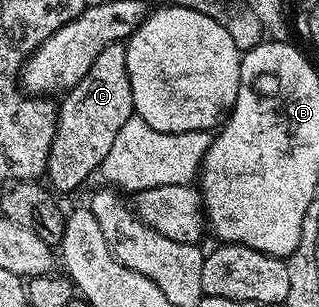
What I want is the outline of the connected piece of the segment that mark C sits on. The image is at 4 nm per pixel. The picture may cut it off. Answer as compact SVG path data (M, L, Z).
M124 42L102 48L102 52L98 52L98 60L90 64L90 72L86 72L86 76L82 76L82 80L78 80L78 84L63 95L64 103L61 101L58 106L56 131L50 144L46 171L53 191L74 190L91 174L93 177L99 171L102 160L106 160L106 152L110 152L110 147L114 145L118 128L134 117L130 76L126 72L127 51Z

